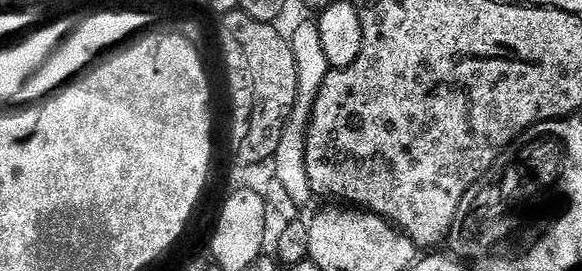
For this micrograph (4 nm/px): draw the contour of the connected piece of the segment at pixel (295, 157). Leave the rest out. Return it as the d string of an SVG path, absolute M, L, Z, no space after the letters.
M316 22L301 23L291 34L293 52L295 53L295 65L299 73L299 85L297 86L297 100L293 106L290 119L285 122L283 137L279 141L279 149L272 155L271 163L275 170L275 177L283 183L285 189L291 195L291 200L298 205L304 205L311 199L313 190L307 181L305 165L305 128L309 122L309 113L313 109L313 102L321 88L321 82L329 75L330 65L327 61L327 53L323 53L323 41L319 41L319 29Z

